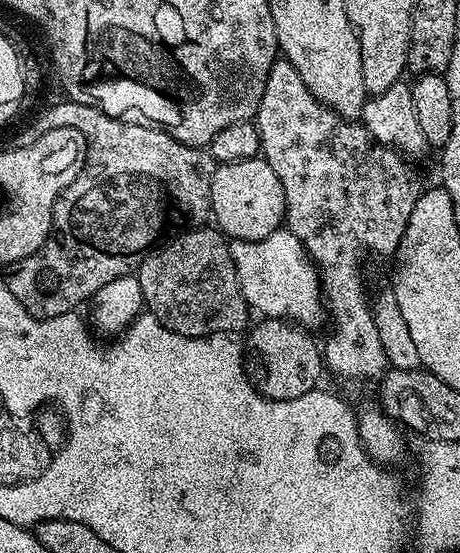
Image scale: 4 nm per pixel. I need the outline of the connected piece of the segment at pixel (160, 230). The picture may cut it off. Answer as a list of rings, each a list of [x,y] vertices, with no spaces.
[[[65,102],[56,108],[56,112],[62,115],[60,120],[63,125],[73,125],[102,149],[96,160],[96,188],[92,188],[92,196],[84,190],[70,188],[63,192],[54,218],[56,238],[33,257],[32,264],[38,267],[38,277],[23,292],[17,293],[27,312],[40,320],[71,315],[85,300],[93,301],[108,282],[137,273],[155,246],[161,246],[181,233],[203,227],[212,216],[212,193],[216,187],[216,163],[206,148],[181,144],[169,132],[146,122],[122,124],[126,122],[101,112],[91,104]]]

